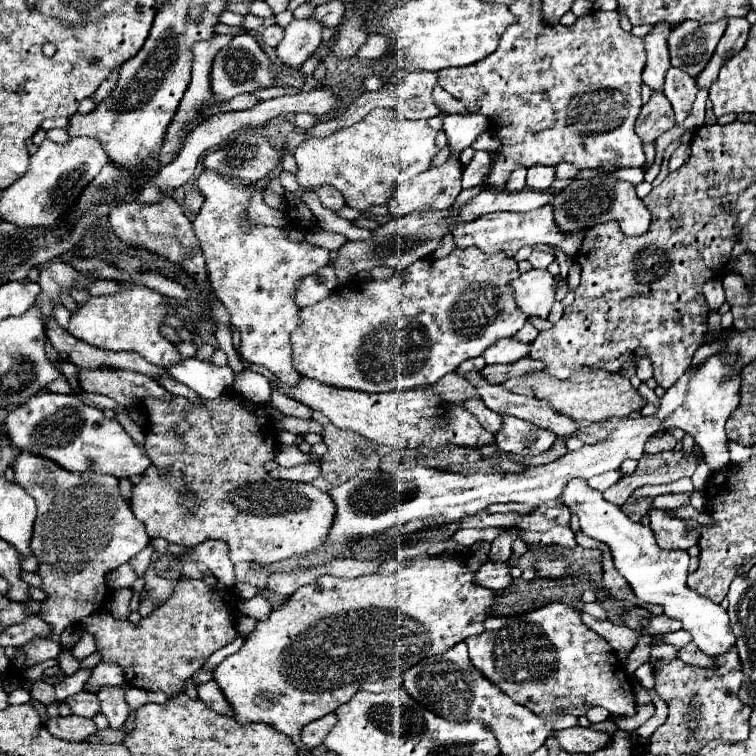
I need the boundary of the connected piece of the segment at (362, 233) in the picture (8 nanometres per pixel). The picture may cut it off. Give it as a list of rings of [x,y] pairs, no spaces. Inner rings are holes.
[[[303,193],[303,199],[305,199],[305,205],[313,211],[313,215],[317,217],[319,225],[325,229],[325,231],[333,231],[333,233],[341,233],[345,235],[349,241],[371,241],[373,239],[373,233],[369,229],[359,229],[355,227],[351,221],[335,215],[333,211],[325,209],[321,203],[319,203],[319,197],[315,193]]]

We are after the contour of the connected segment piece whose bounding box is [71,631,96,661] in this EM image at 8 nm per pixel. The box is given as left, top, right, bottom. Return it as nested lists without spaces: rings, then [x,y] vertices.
[[[83,631],[79,643],[71,650],[73,656],[81,661],[96,651],[95,640],[92,635]]]

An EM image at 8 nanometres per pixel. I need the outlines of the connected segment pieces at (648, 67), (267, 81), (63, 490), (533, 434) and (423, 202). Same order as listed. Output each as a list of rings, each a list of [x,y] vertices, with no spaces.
[[[657,23],[653,25],[653,31],[643,37],[647,63],[643,69],[643,81],[653,91],[663,91],[663,79],[665,71],[669,69],[669,49],[667,49],[667,37],[669,37],[671,25],[669,23]]]
[[[243,33],[239,37],[235,37],[227,45],[227,49],[223,47],[215,55],[213,71],[211,71],[211,89],[219,99],[227,101],[227,99],[233,99],[239,93],[251,93],[251,91],[257,91],[257,89],[275,87],[277,83],[285,81],[285,77],[287,77],[287,73],[283,73],[283,71],[279,71],[279,73],[281,75],[277,75],[277,65],[259,47],[257,37],[251,35],[251,33]]]
[[[29,451],[17,455],[13,471],[17,483],[37,501],[31,549],[39,561],[37,575],[43,579],[41,589],[47,593],[39,617],[53,625],[53,639],[37,639],[37,643],[17,649],[11,667],[15,673],[23,673],[27,667],[59,655],[61,631],[67,625],[81,623],[81,619],[105,605],[109,597],[105,575],[147,547],[149,537],[143,523],[135,519],[129,503],[123,499],[119,479],[113,475],[95,471],[73,473]]]
[[[503,415],[503,427],[495,437],[495,443],[501,451],[533,457],[551,449],[555,437],[557,435],[553,431],[547,431],[543,427],[537,427],[529,421],[511,415]]]
[[[449,155],[449,159],[443,165],[433,165],[427,171],[403,181],[393,199],[389,201],[389,211],[393,217],[401,217],[401,215],[409,215],[409,213],[419,213],[423,215],[425,211],[441,211],[441,209],[449,209],[455,201],[455,197],[461,193],[461,173],[463,173],[463,165],[459,161],[457,155]]]

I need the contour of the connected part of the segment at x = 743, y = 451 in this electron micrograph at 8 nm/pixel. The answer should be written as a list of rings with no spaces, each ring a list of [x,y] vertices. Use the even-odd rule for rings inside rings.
[[[729,441],[727,443],[727,449],[729,449],[729,457],[731,457],[731,463],[741,463],[741,461],[747,461],[751,457],[751,451],[749,447],[743,447],[739,443],[733,443]]]

